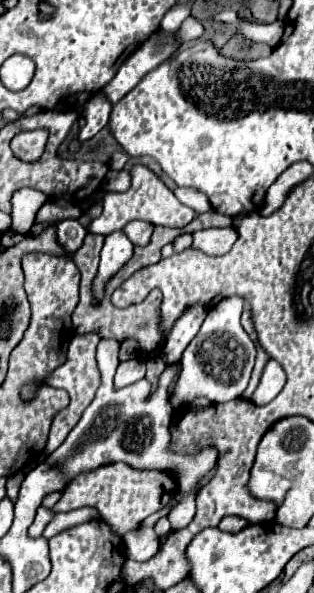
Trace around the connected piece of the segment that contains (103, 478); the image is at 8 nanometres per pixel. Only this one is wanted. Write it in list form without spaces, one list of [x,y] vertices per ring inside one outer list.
[[[114,463],[98,467],[96,471],[88,475],[76,477],[64,491],[62,499],[52,507],[40,507],[36,511],[36,519],[30,525],[30,537],[40,537],[44,527],[52,521],[54,513],[72,511],[80,507],[96,507],[102,515],[102,519],[116,531],[116,535],[124,535],[140,525],[148,515],[164,509],[176,491],[176,479],[170,475],[170,471],[136,471],[134,467],[126,467],[126,463]]]

